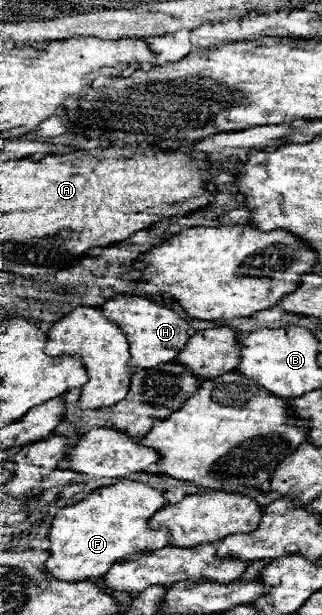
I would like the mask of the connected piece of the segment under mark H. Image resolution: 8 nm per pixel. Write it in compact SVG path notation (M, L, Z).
M118 293L104 303L104 315L118 323L124 333L128 335L132 365L140 369L150 369L160 363L174 361L176 355L184 349L186 339L190 339L190 321L180 317L174 309L166 307L164 303L156 303L146 295L124 295Z

